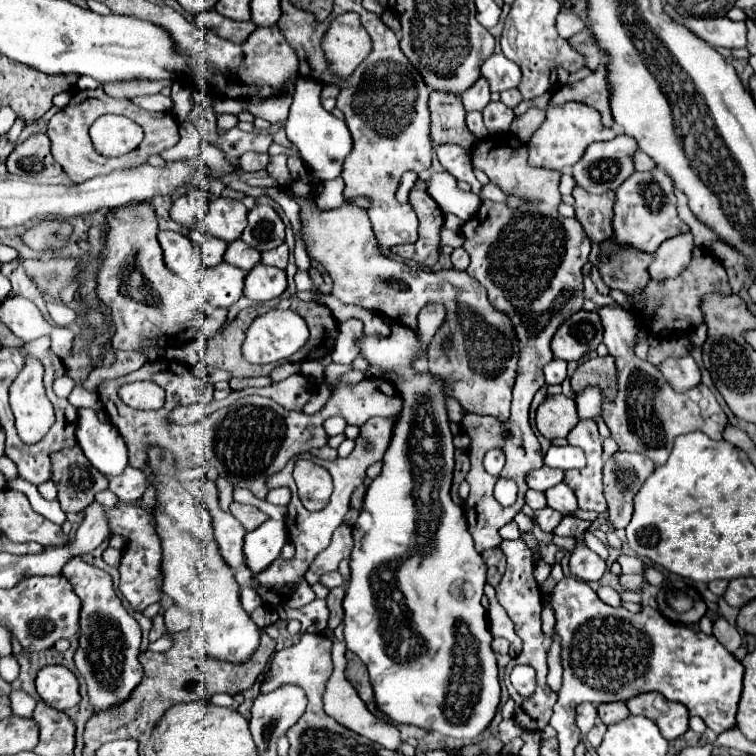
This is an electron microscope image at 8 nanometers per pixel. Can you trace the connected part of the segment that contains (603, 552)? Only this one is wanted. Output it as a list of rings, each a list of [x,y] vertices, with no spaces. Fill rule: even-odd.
[[[588,530],[584,532],[583,536],[588,548],[600,555],[600,557],[606,561],[609,555],[607,547]]]

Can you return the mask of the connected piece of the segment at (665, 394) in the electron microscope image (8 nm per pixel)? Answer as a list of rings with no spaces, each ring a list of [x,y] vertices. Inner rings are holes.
[[[616,305],[598,309],[598,315],[604,323],[604,343],[608,347],[608,353],[616,361],[616,381],[618,381],[616,397],[602,399],[602,419],[608,425],[612,439],[618,443],[618,449],[642,453],[650,457],[656,465],[664,465],[664,461],[672,451],[674,439],[682,433],[702,431],[710,439],[722,439],[722,429],[728,417],[720,407],[720,403],[716,401],[716,395],[704,383],[698,383],[696,387],[680,393],[664,379],[662,371],[656,365],[636,357],[634,353],[636,315],[632,311],[624,311],[620,305]]]

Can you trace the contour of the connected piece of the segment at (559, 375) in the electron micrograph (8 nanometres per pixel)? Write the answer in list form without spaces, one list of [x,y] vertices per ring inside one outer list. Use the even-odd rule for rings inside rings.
[[[554,359],[544,367],[544,375],[546,375],[546,383],[554,385],[554,383],[562,383],[566,379],[566,361]]]

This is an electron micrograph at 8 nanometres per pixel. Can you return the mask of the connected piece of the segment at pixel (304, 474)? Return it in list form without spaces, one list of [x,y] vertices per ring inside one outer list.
[[[298,459],[294,465],[294,479],[302,505],[309,511],[321,510],[329,503],[332,477],[314,461]]]

